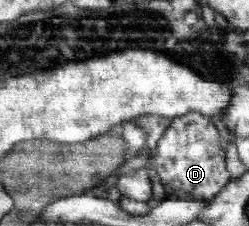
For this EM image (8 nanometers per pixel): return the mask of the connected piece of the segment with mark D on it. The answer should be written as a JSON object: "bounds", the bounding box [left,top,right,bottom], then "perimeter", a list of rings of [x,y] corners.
{"bounds":[153,113,231,200],"perimeter":[[[187,113],[172,119],[158,140],[153,160],[167,200],[211,200],[231,182],[219,140],[219,130],[207,116]]]}

